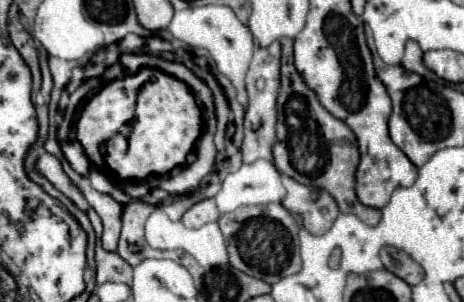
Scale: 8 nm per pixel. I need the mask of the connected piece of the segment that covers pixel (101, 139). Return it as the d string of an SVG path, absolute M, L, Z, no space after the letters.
M145 67L135 75L127 75L125 79L115 79L107 83L87 103L77 123L77 139L81 141L87 157L97 167L107 167L115 171L121 179L145 179L147 175L161 175L177 165L183 165L199 135L201 109L191 89L183 81L151 67Z

